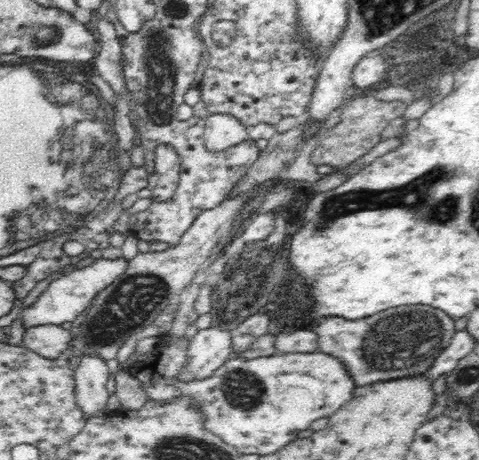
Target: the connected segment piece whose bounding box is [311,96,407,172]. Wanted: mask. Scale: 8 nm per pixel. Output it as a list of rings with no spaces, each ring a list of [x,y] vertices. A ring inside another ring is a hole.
[[[372,96],[346,100],[340,108],[341,120],[319,136],[317,146],[311,153],[311,162],[316,166],[329,164],[336,172],[370,152],[381,141],[380,133],[396,117],[403,116],[407,105],[402,101],[382,101]]]

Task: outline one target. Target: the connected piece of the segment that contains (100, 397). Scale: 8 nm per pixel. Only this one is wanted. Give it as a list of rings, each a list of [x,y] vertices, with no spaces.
[[[80,354],[80,357],[79,368],[75,370],[76,404],[85,418],[90,419],[106,413],[109,396],[106,382],[110,378],[110,371],[106,360],[98,355]]]

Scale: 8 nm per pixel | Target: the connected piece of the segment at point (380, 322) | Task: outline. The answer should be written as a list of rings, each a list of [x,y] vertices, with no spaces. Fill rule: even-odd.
[[[406,306],[366,316],[364,320],[326,318],[313,331],[317,334],[317,350],[337,357],[360,387],[425,373],[450,344],[456,332],[454,322],[443,310]]]

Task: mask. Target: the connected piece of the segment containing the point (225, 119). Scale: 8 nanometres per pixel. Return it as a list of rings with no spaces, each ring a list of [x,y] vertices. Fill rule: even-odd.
[[[201,112],[205,120],[205,147],[210,152],[222,152],[244,140],[249,140],[249,127],[244,126],[235,116],[226,113]]]

